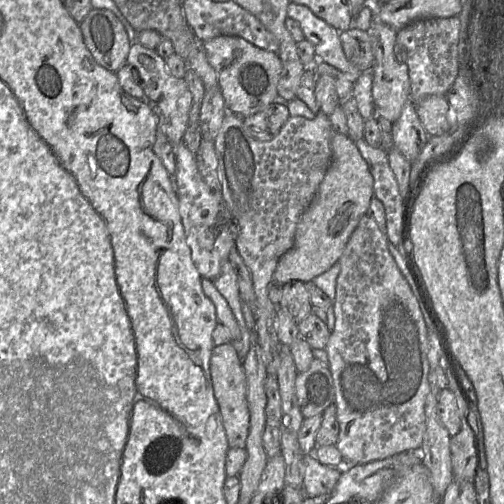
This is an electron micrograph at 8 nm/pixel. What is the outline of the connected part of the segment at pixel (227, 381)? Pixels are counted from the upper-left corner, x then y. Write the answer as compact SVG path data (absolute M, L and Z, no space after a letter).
M232 343L214 346L210 359L210 375L223 427L230 448L245 448L250 427L246 376L237 350Z

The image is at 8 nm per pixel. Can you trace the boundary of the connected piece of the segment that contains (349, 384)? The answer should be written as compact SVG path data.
M367 214L362 216L358 226L351 234L339 262L341 271L337 278L336 297L333 301L335 327L331 332L325 351L328 355L329 370L333 379L335 405L337 408L336 419L339 424L339 435L336 447L343 457L344 466L370 463L384 460L404 451L419 450L423 443L426 430L425 402L427 395L431 391L431 386L428 379L430 373L428 361L428 329L418 300L389 251L386 233L383 232L376 221Z

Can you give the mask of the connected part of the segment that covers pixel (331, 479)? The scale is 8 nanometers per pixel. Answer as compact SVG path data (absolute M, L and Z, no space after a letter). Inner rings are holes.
M314 454L304 456L303 466L303 490L306 497L330 493L342 474L342 469L321 464Z

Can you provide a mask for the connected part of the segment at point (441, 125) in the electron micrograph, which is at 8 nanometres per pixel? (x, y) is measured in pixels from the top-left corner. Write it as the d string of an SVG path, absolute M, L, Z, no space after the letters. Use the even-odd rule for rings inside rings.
M429 95L415 103L417 115L429 136L447 133L450 124L447 120L449 102L446 95Z

